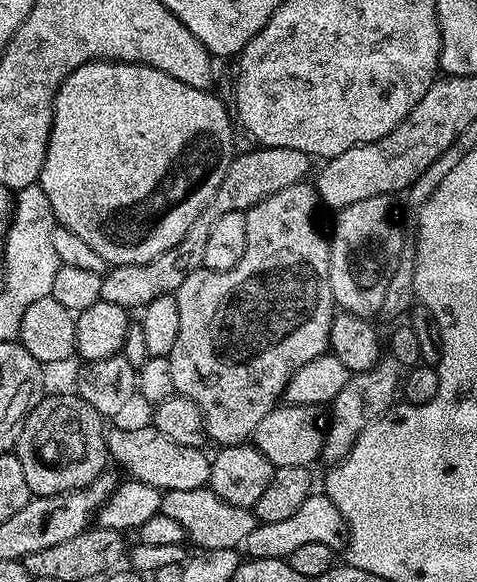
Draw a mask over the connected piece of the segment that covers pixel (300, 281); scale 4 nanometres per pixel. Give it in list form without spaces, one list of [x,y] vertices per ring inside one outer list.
[[[310,181],[273,192],[273,196],[246,211],[245,256],[228,270],[195,270],[175,290],[177,341],[169,356],[175,393],[201,408],[208,439],[216,442],[216,447],[244,445],[254,435],[257,424],[284,397],[293,372],[328,353],[329,328],[337,307],[329,284],[331,243],[319,227],[319,210],[319,195]]]

